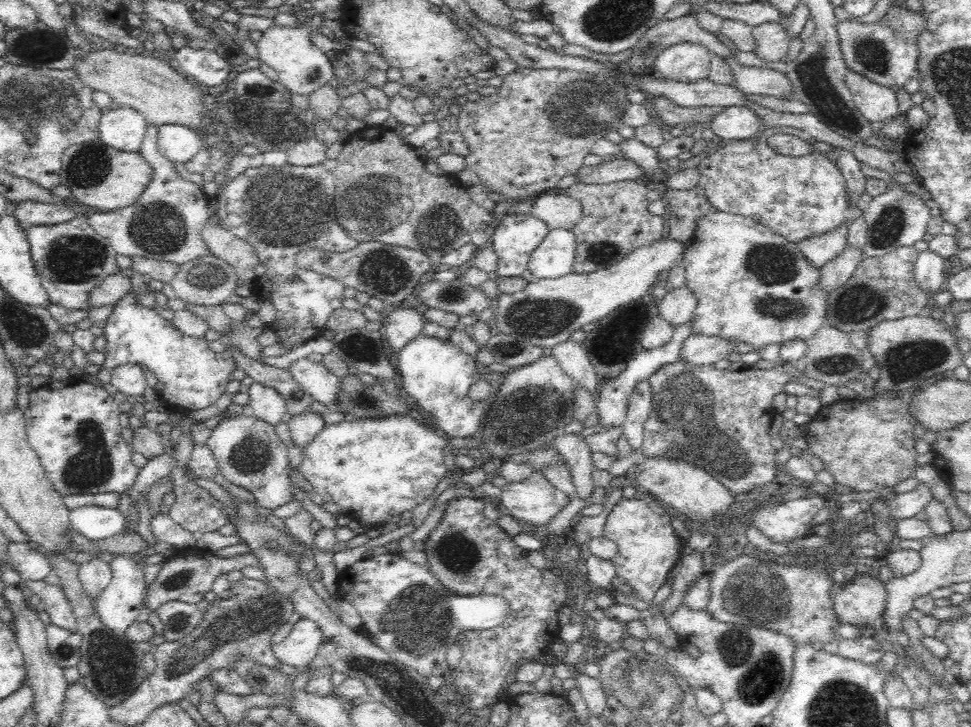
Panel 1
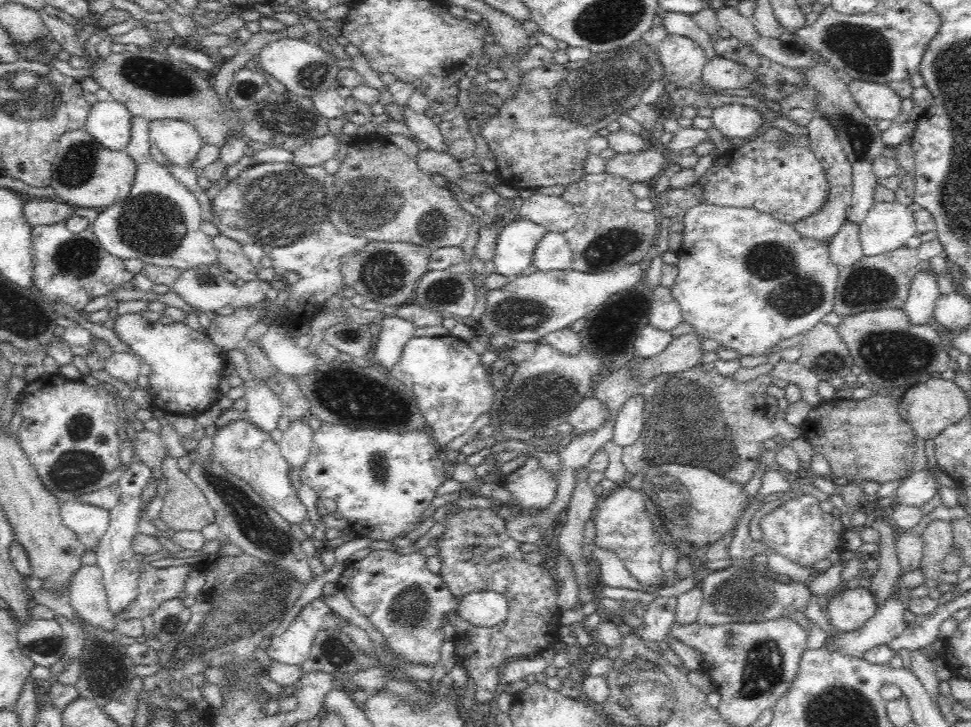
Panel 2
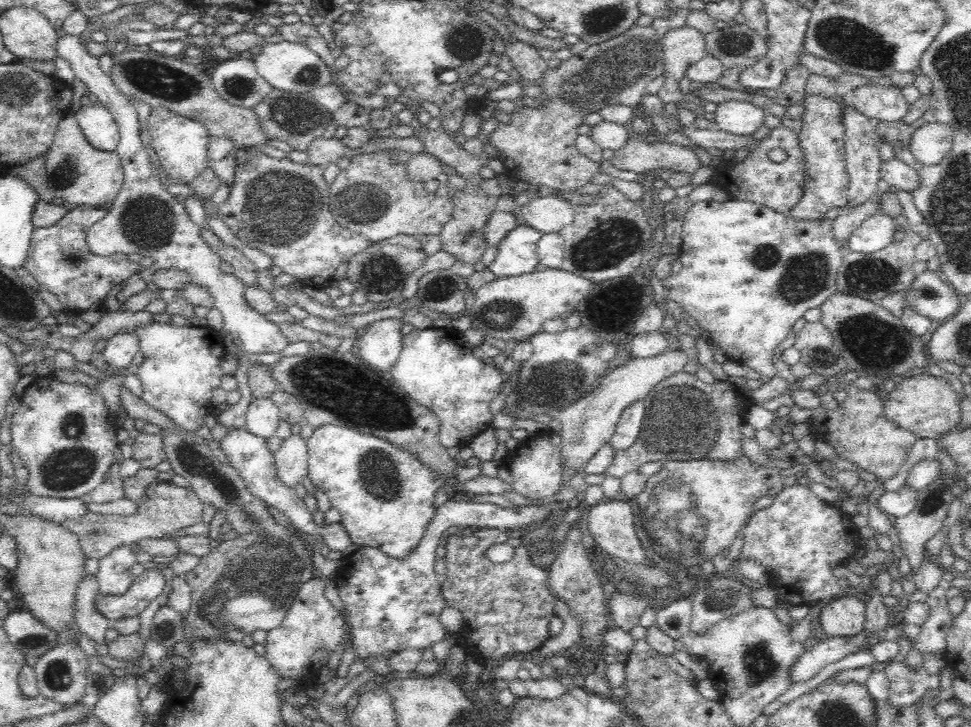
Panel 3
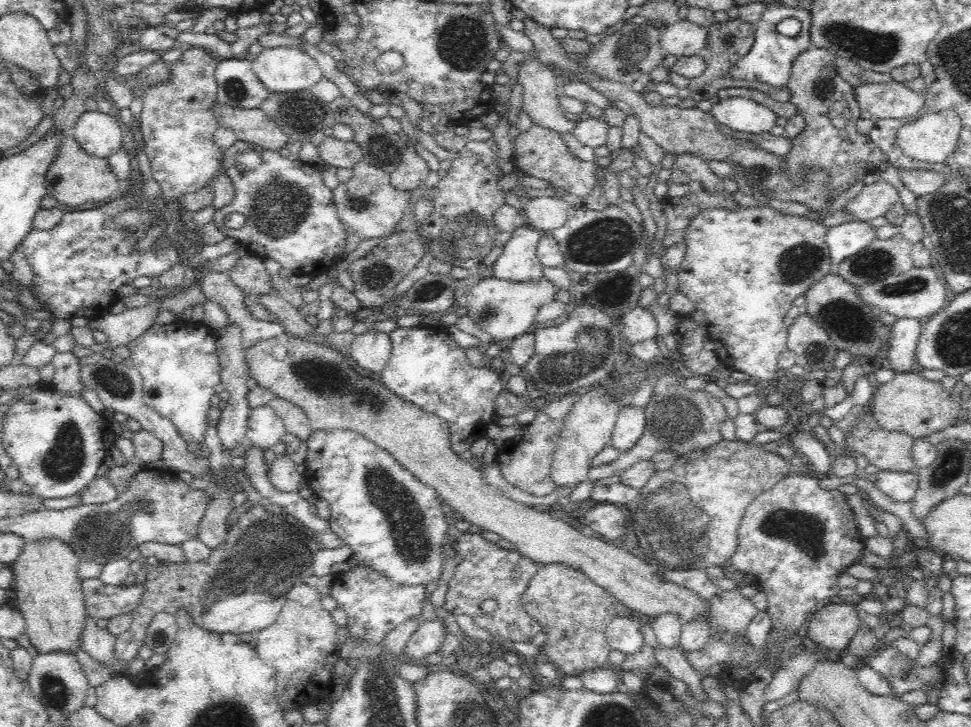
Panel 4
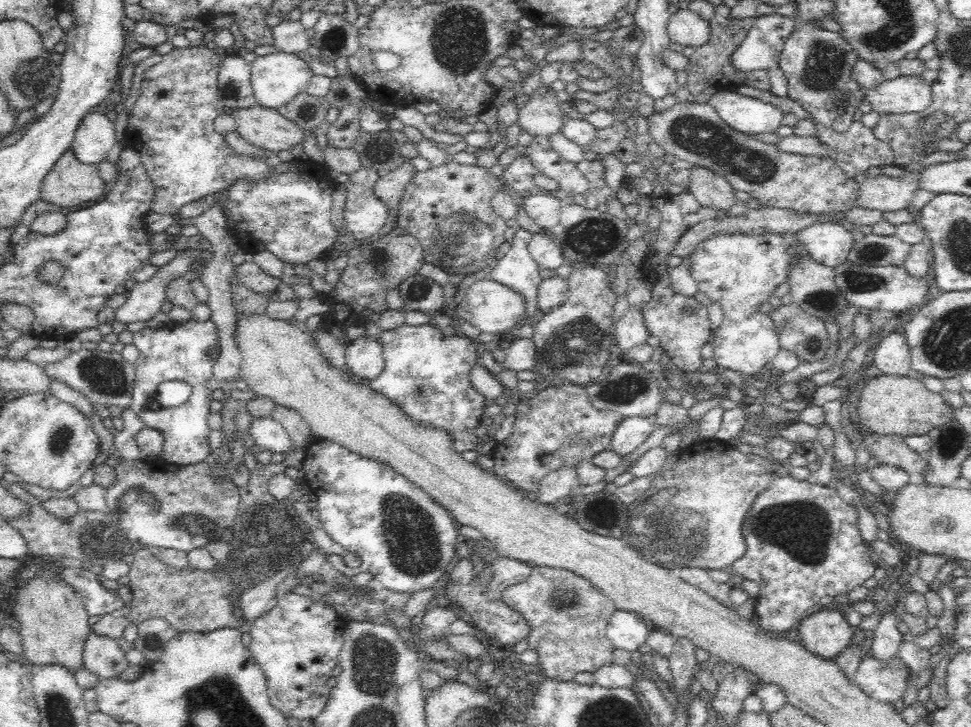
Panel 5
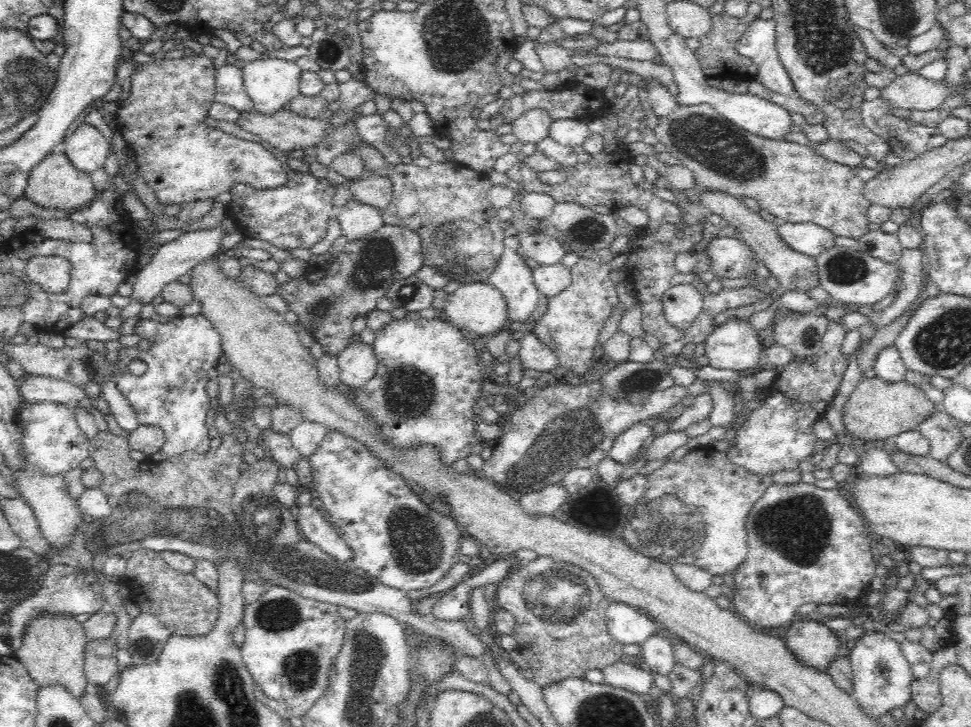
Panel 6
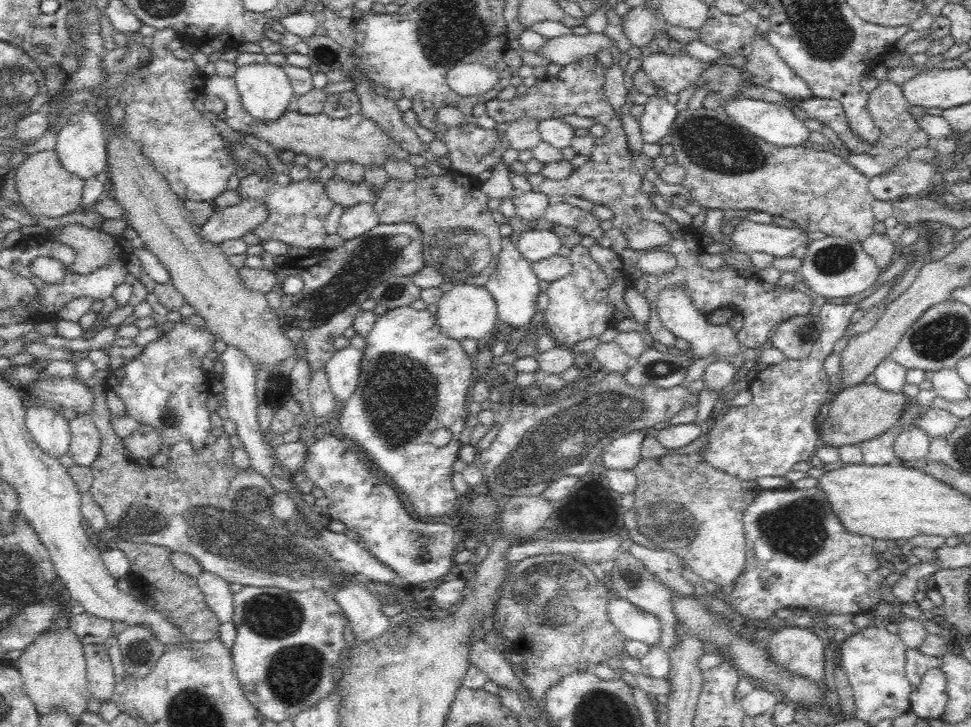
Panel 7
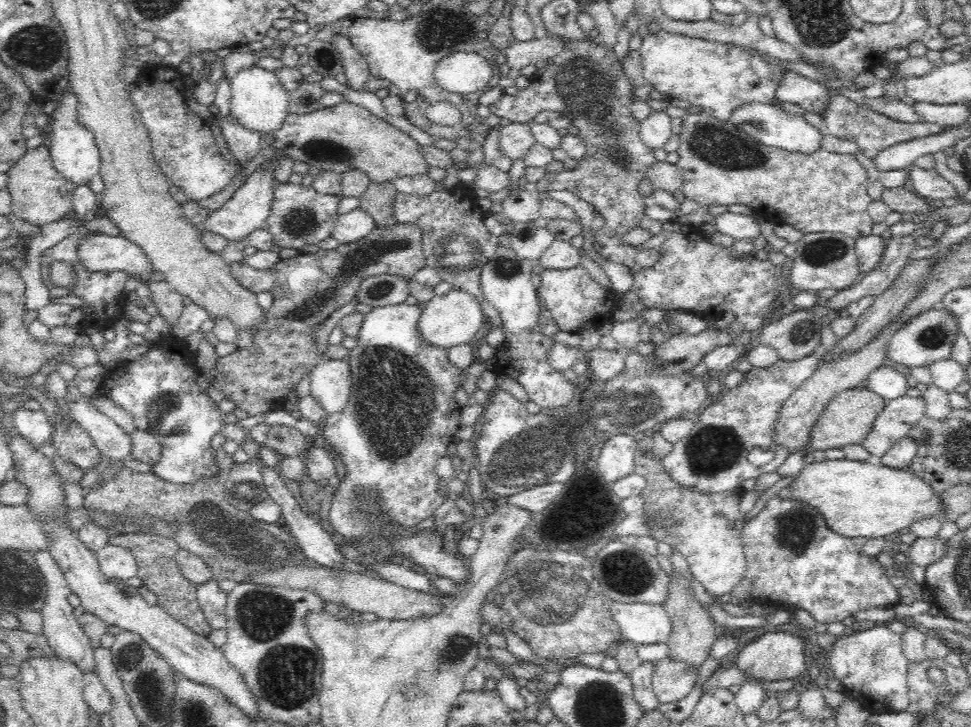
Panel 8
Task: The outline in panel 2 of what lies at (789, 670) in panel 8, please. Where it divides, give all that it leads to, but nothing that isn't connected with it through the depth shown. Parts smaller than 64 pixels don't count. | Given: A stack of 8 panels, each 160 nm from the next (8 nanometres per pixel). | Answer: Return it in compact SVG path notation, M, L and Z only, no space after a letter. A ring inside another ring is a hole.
M870 588L837 590L826 603L828 619L838 632L848 633L862 628L876 614L878 601Z

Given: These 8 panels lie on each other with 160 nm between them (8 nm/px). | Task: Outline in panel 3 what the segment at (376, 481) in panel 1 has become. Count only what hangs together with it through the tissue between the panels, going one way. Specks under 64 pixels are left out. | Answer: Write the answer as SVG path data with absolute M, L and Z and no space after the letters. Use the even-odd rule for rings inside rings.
M325 424L307 438L307 477L340 513L340 525L352 539L353 548L378 548L394 559L412 553L431 522L438 488L444 488L445 479L428 468L406 446L398 446L380 437L358 432L342 425Z

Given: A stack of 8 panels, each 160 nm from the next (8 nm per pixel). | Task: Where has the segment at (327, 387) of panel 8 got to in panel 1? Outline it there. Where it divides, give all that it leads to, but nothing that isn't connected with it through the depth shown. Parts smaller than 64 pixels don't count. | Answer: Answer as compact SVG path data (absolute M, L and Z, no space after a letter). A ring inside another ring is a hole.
M402 306L387 308L384 312L383 327L380 330L386 345L398 352L407 342L414 340L422 332L424 314L416 308Z

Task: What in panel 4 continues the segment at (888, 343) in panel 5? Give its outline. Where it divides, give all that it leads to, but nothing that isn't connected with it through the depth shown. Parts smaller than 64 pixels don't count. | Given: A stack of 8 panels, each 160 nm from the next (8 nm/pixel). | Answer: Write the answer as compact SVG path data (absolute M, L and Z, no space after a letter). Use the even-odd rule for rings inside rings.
M901 318L893 324L892 336L887 350L893 369L908 372L917 369L916 347L922 334L923 321L917 318Z

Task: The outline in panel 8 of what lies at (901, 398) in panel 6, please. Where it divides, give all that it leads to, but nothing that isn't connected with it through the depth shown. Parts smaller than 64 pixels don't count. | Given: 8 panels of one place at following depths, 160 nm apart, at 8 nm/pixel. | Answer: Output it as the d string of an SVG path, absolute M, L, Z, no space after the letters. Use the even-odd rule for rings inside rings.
M858 387L839 392L816 421L810 435L810 444L816 450L842 448L848 444L861 444L872 430L878 415L884 410L886 400L869 388Z

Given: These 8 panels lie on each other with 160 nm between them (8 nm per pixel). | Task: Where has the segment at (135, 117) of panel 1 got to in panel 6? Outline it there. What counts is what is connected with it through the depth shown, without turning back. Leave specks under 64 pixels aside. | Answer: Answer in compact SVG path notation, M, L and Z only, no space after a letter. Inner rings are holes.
M77 123L64 142L62 150L81 172L92 173L103 168L108 157L108 141L98 128L89 123Z

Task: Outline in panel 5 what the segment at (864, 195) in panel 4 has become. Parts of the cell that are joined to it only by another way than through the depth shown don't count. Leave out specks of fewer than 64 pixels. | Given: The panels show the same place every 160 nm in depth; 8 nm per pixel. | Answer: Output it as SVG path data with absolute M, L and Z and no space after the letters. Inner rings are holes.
M907 171L904 178L867 178L861 185L856 206L864 210L880 211L889 215L911 206L914 192L918 190L918 173Z

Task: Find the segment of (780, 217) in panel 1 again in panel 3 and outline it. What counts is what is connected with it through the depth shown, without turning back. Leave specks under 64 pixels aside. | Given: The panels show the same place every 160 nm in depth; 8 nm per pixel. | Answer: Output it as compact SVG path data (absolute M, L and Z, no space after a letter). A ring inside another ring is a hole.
M785 126L770 129L766 137L760 139L755 148L742 162L726 162L724 166L714 168L712 180L709 182L722 187L728 199L750 201L772 209L784 215L790 215L792 208L802 199L808 178L808 165L804 149L800 146L799 135ZM775 148L783 148L788 152L788 159L782 164L775 164L768 158L768 152Z

